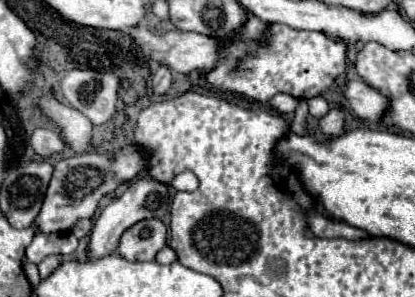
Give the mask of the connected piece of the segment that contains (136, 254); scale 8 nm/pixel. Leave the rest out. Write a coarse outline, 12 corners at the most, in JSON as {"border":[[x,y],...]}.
{"border":[[143,219],[119,241],[129,261],[153,261],[167,245],[161,219]]}

